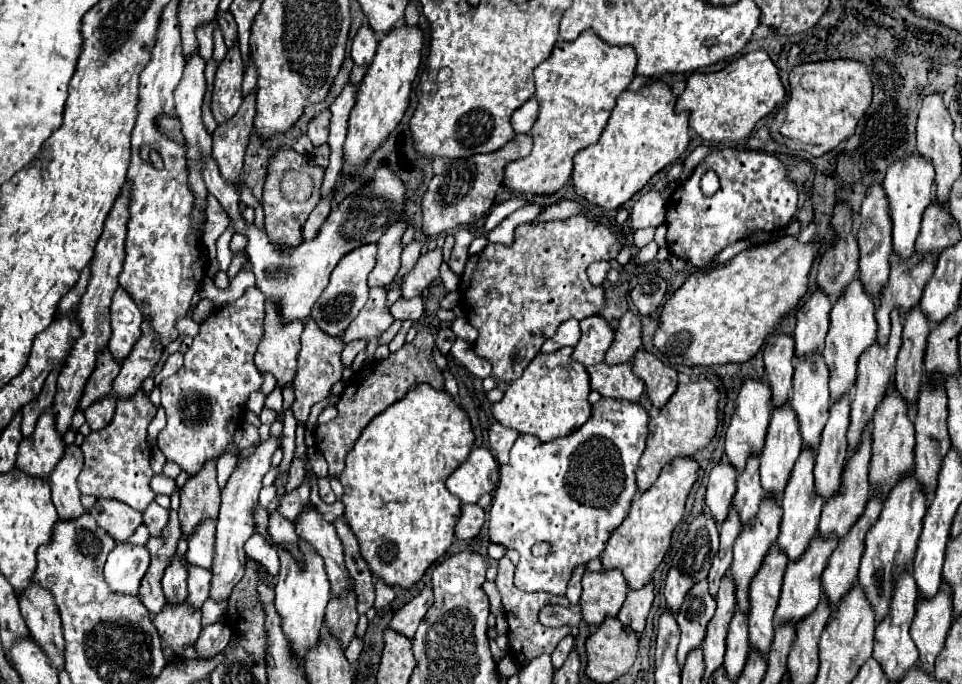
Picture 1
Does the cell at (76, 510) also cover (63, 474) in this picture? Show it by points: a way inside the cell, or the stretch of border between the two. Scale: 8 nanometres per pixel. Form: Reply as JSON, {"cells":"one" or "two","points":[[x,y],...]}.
{"cells":"one","points":[[72,492]]}

